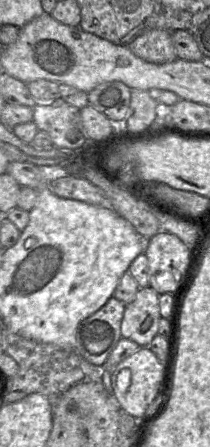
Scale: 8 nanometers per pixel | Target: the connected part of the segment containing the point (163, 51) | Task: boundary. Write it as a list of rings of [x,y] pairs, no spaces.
[[[152,29],[136,37],[129,49],[144,61],[164,64],[177,59],[170,31]]]

